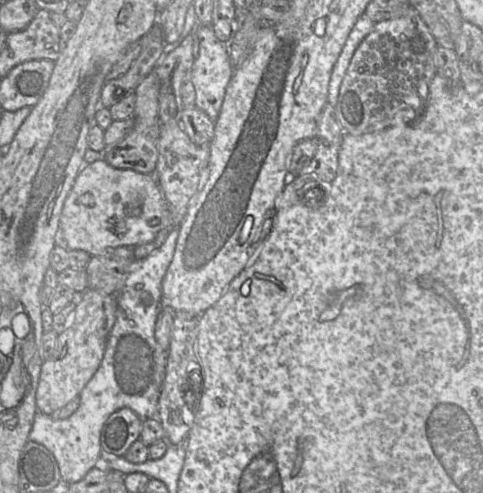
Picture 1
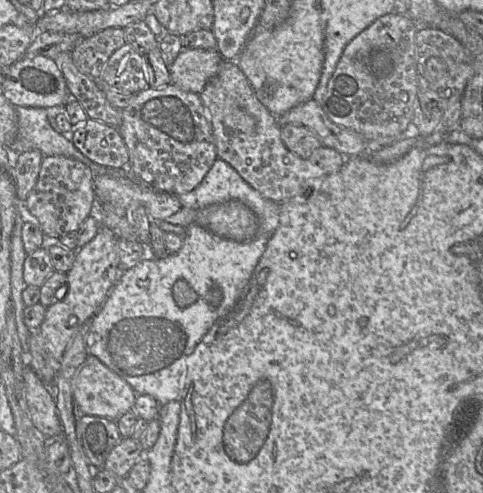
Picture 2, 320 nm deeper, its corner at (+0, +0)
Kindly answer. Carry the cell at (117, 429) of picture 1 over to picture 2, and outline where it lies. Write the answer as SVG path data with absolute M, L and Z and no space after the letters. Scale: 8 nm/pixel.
M81 414L79 423L81 443L89 463L94 469L100 469L122 438L116 420Z

